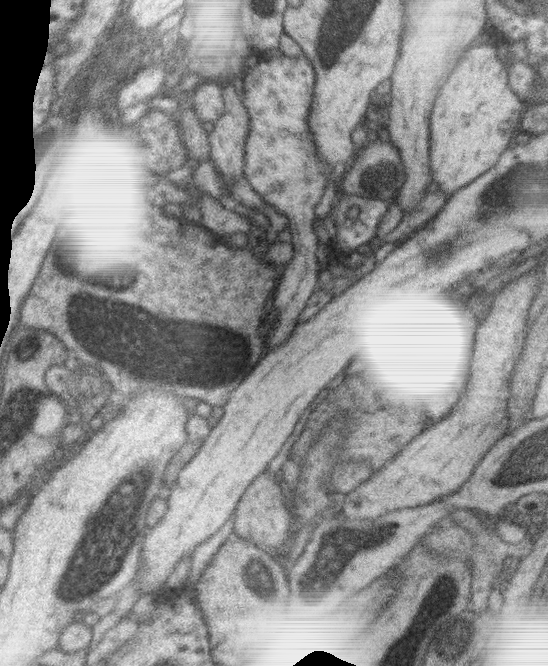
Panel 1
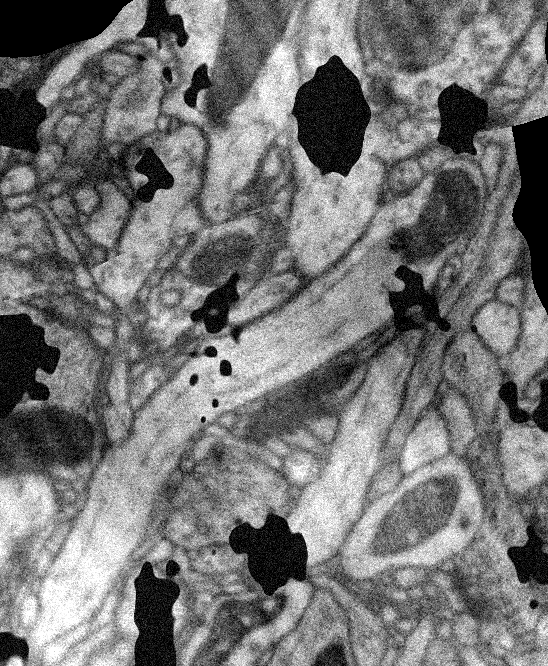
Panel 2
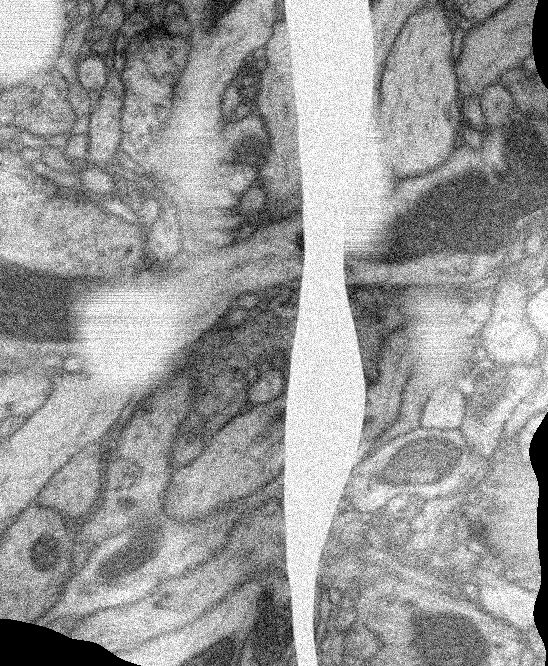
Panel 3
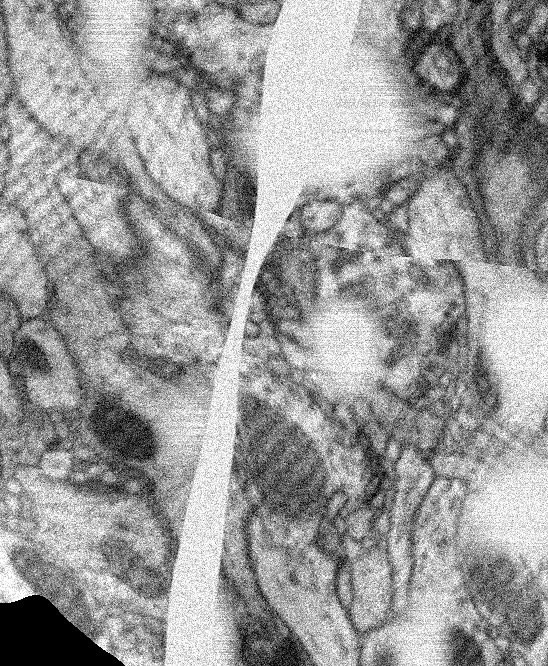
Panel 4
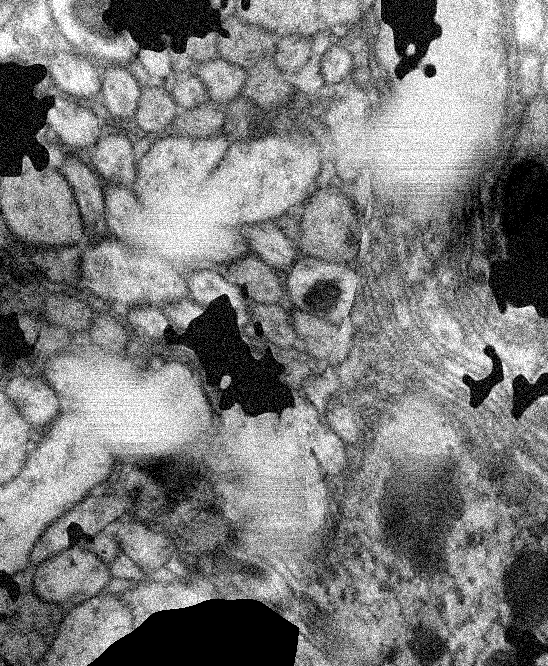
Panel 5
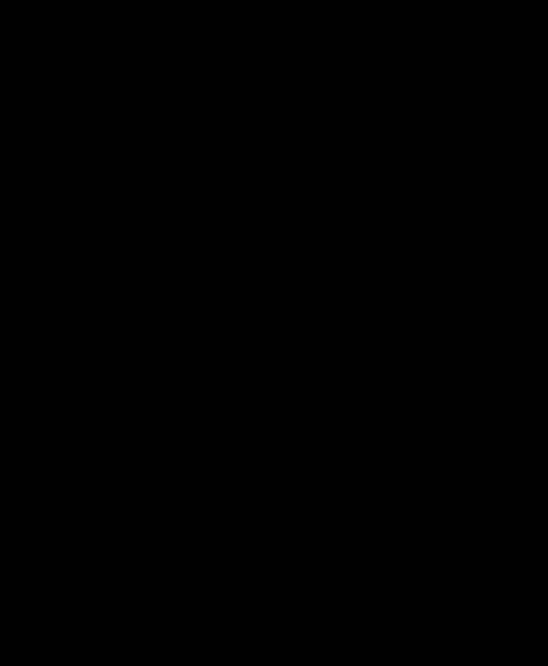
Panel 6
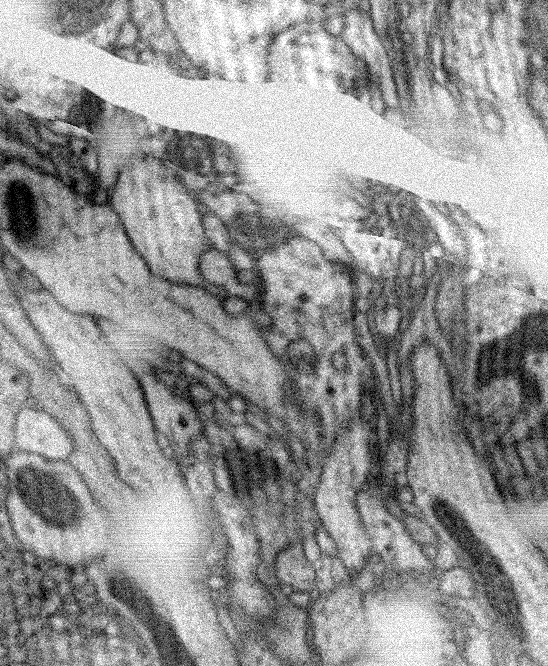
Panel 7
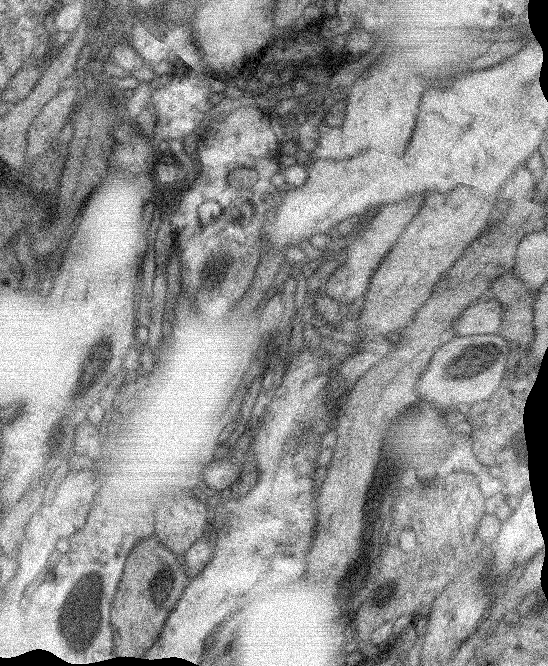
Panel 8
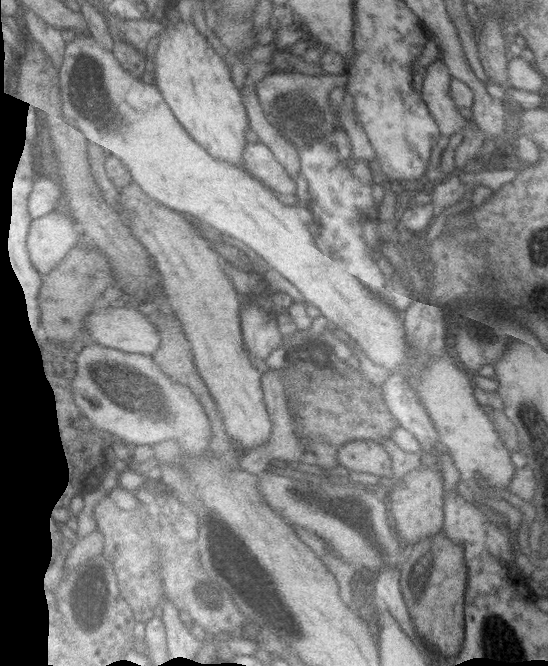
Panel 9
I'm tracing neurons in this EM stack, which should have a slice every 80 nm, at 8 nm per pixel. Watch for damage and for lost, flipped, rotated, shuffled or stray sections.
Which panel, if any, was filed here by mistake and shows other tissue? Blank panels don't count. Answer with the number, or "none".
5

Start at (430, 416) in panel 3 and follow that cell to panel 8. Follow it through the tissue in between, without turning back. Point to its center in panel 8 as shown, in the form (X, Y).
(480, 319)

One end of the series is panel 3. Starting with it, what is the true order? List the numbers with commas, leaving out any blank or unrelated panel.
3, 1, 2, 9, 7, 8, 4

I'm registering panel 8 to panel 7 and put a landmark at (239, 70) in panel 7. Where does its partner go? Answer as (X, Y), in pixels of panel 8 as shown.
(288, 14)

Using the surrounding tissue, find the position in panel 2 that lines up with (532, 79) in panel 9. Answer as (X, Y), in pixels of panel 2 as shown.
(13, 181)

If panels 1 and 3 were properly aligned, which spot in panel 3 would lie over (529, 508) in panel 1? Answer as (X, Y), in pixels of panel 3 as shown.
(397, 511)

